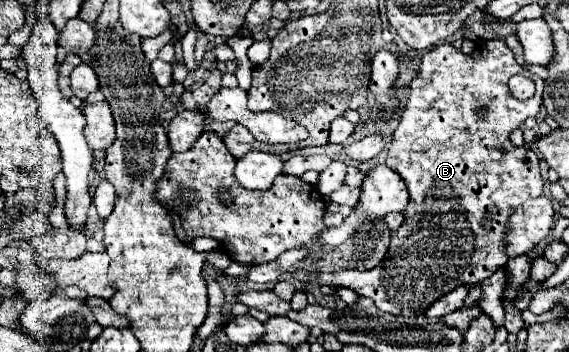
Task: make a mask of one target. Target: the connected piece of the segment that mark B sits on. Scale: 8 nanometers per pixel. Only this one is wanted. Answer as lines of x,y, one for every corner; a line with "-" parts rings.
499,38
483,42
471,54
463,54
451,44
441,44
423,54
419,74
411,82
407,106
393,132
385,162
407,184
411,200
405,210
405,222
391,234
389,250
379,266
367,272
343,270
339,274
314,274
319,284
351,288
359,296
371,298
375,306
387,314
421,316
431,302
439,300
453,288
465,282
485,280
497,268
505,268
509,256
505,256
503,244
509,212
513,212
517,204
543,194
537,154
517,148
509,140
509,134
519,128
525,118
539,114
543,80
539,76
531,76
537,90
527,102
519,102
507,88
509,78
515,74
525,74
525,70
515,62
509,46

